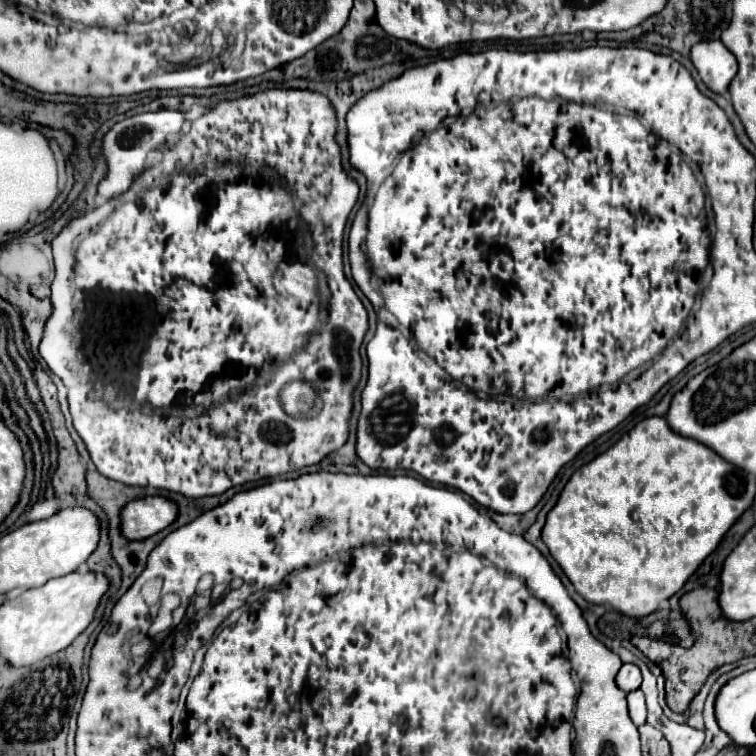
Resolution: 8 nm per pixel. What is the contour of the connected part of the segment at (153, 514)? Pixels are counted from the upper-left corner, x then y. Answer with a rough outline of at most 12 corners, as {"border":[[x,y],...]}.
{"border":[[143,497],[121,507],[121,535],[147,539],[171,525],[177,505]]}

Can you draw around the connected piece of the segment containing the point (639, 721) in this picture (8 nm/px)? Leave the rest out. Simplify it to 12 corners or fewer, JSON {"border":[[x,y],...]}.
{"border":[[641,689],[627,695],[629,715],[639,727],[645,723]]}

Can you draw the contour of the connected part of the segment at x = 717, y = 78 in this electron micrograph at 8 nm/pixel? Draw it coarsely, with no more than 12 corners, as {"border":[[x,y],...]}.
{"border":[[701,41],[691,61],[701,81],[729,93],[737,59],[721,41]]}

